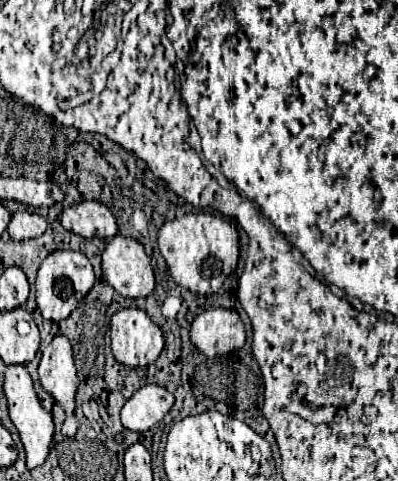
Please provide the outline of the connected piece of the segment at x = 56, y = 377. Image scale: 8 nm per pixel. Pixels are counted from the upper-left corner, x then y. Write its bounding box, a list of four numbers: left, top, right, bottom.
[40,334,78,436]

